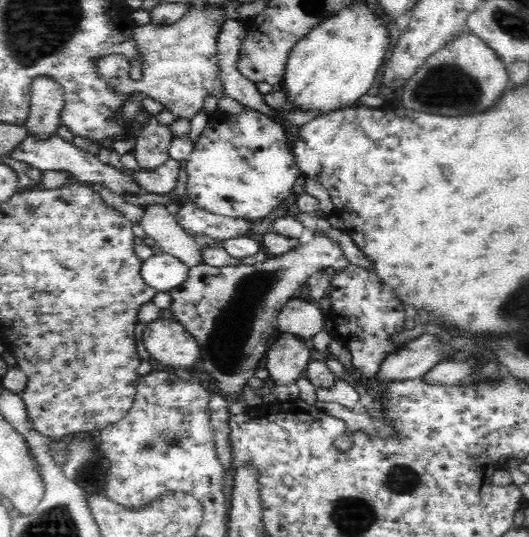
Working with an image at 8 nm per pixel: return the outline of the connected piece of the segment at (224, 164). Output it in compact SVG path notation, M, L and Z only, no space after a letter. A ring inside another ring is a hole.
M249 110L243 114L219 112L208 119L198 140L194 142L193 152L186 158L187 195L185 199L201 211L213 215L257 221L271 213L273 206L278 208L292 194L297 178L303 176L291 149L292 141L285 134L283 124L272 120L269 115Z

